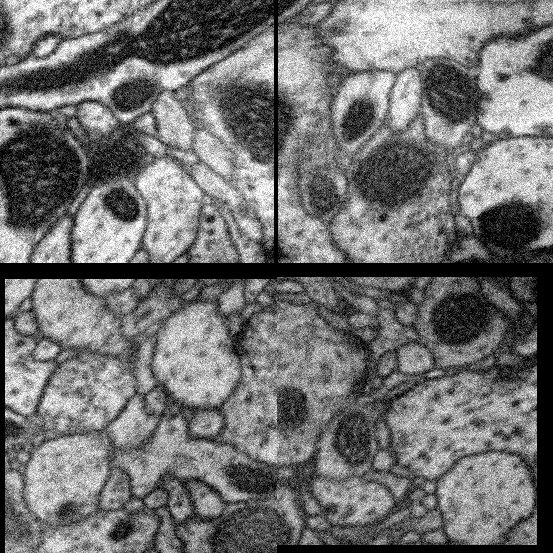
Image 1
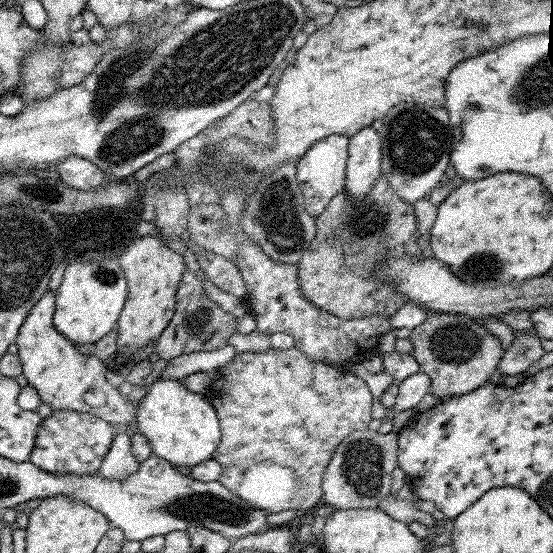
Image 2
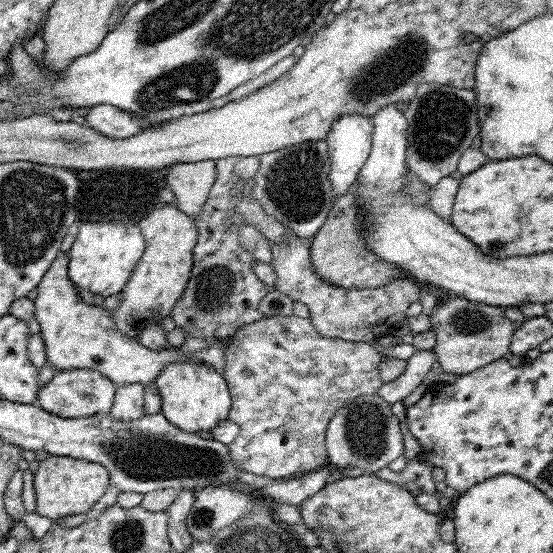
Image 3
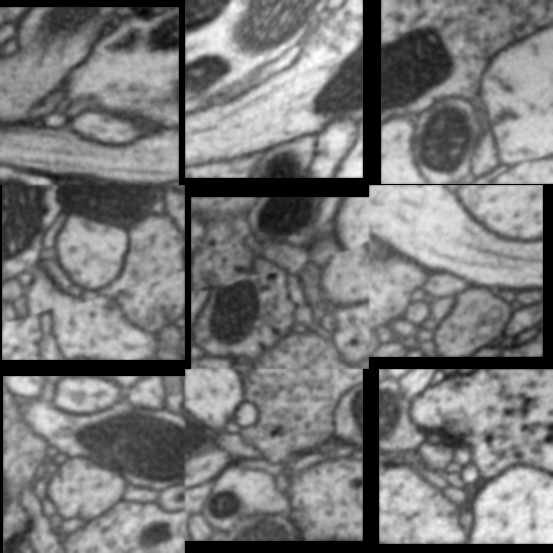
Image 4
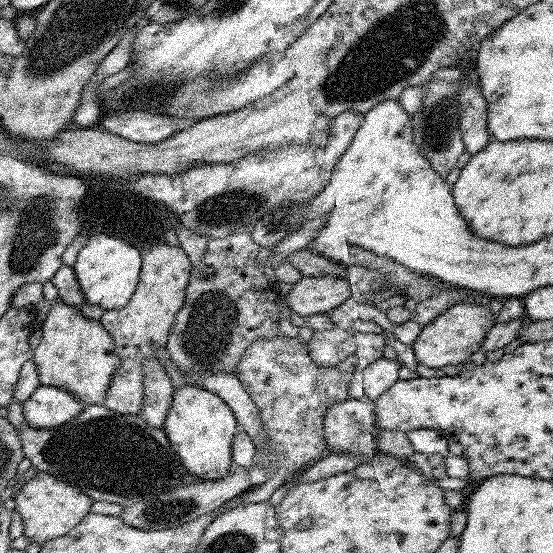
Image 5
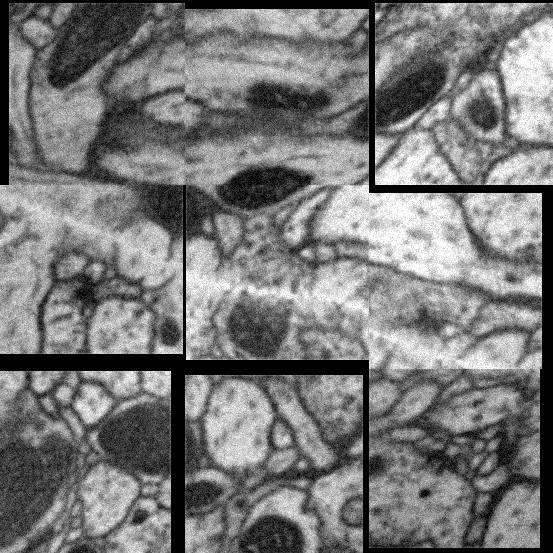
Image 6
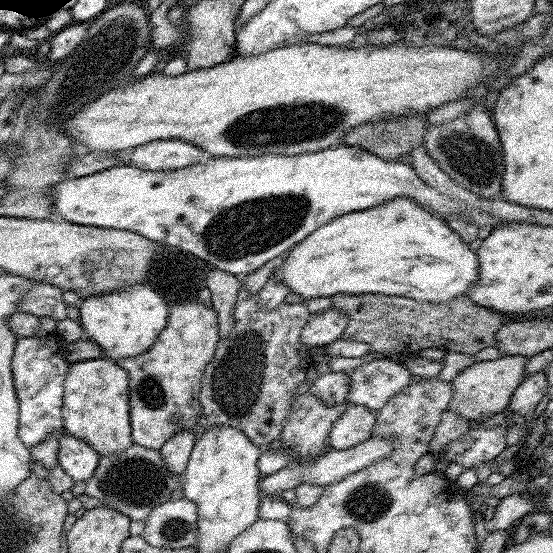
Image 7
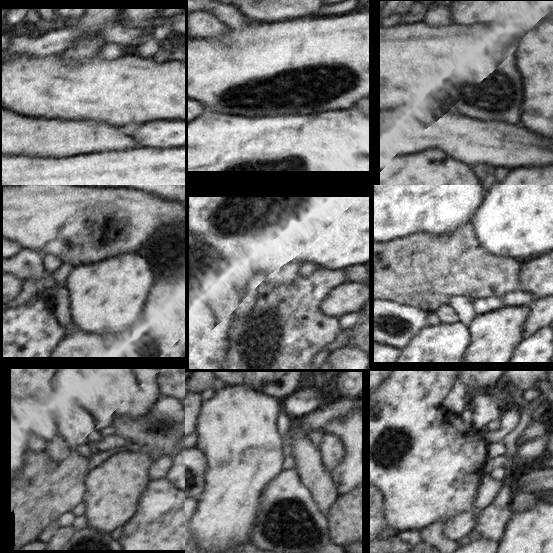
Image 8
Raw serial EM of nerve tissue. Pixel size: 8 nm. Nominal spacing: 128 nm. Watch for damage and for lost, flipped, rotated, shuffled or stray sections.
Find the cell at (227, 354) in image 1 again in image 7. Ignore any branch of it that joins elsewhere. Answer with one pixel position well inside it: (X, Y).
(222, 476)

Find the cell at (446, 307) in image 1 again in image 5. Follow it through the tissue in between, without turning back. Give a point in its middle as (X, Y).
(435, 346)

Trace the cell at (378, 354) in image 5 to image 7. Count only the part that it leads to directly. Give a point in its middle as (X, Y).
(373, 384)

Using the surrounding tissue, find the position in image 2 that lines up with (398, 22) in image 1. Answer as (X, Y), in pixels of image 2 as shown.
(352, 79)

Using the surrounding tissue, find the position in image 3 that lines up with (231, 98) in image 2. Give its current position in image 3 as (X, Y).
(261, 62)

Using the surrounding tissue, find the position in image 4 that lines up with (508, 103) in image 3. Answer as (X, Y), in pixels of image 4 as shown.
(516, 112)

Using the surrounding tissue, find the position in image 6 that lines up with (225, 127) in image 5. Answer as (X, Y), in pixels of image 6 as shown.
(239, 116)

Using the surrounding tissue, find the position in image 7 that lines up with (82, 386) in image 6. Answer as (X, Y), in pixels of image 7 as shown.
(71, 434)

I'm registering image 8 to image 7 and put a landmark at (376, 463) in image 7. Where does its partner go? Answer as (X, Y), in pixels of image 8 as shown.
(398, 411)

